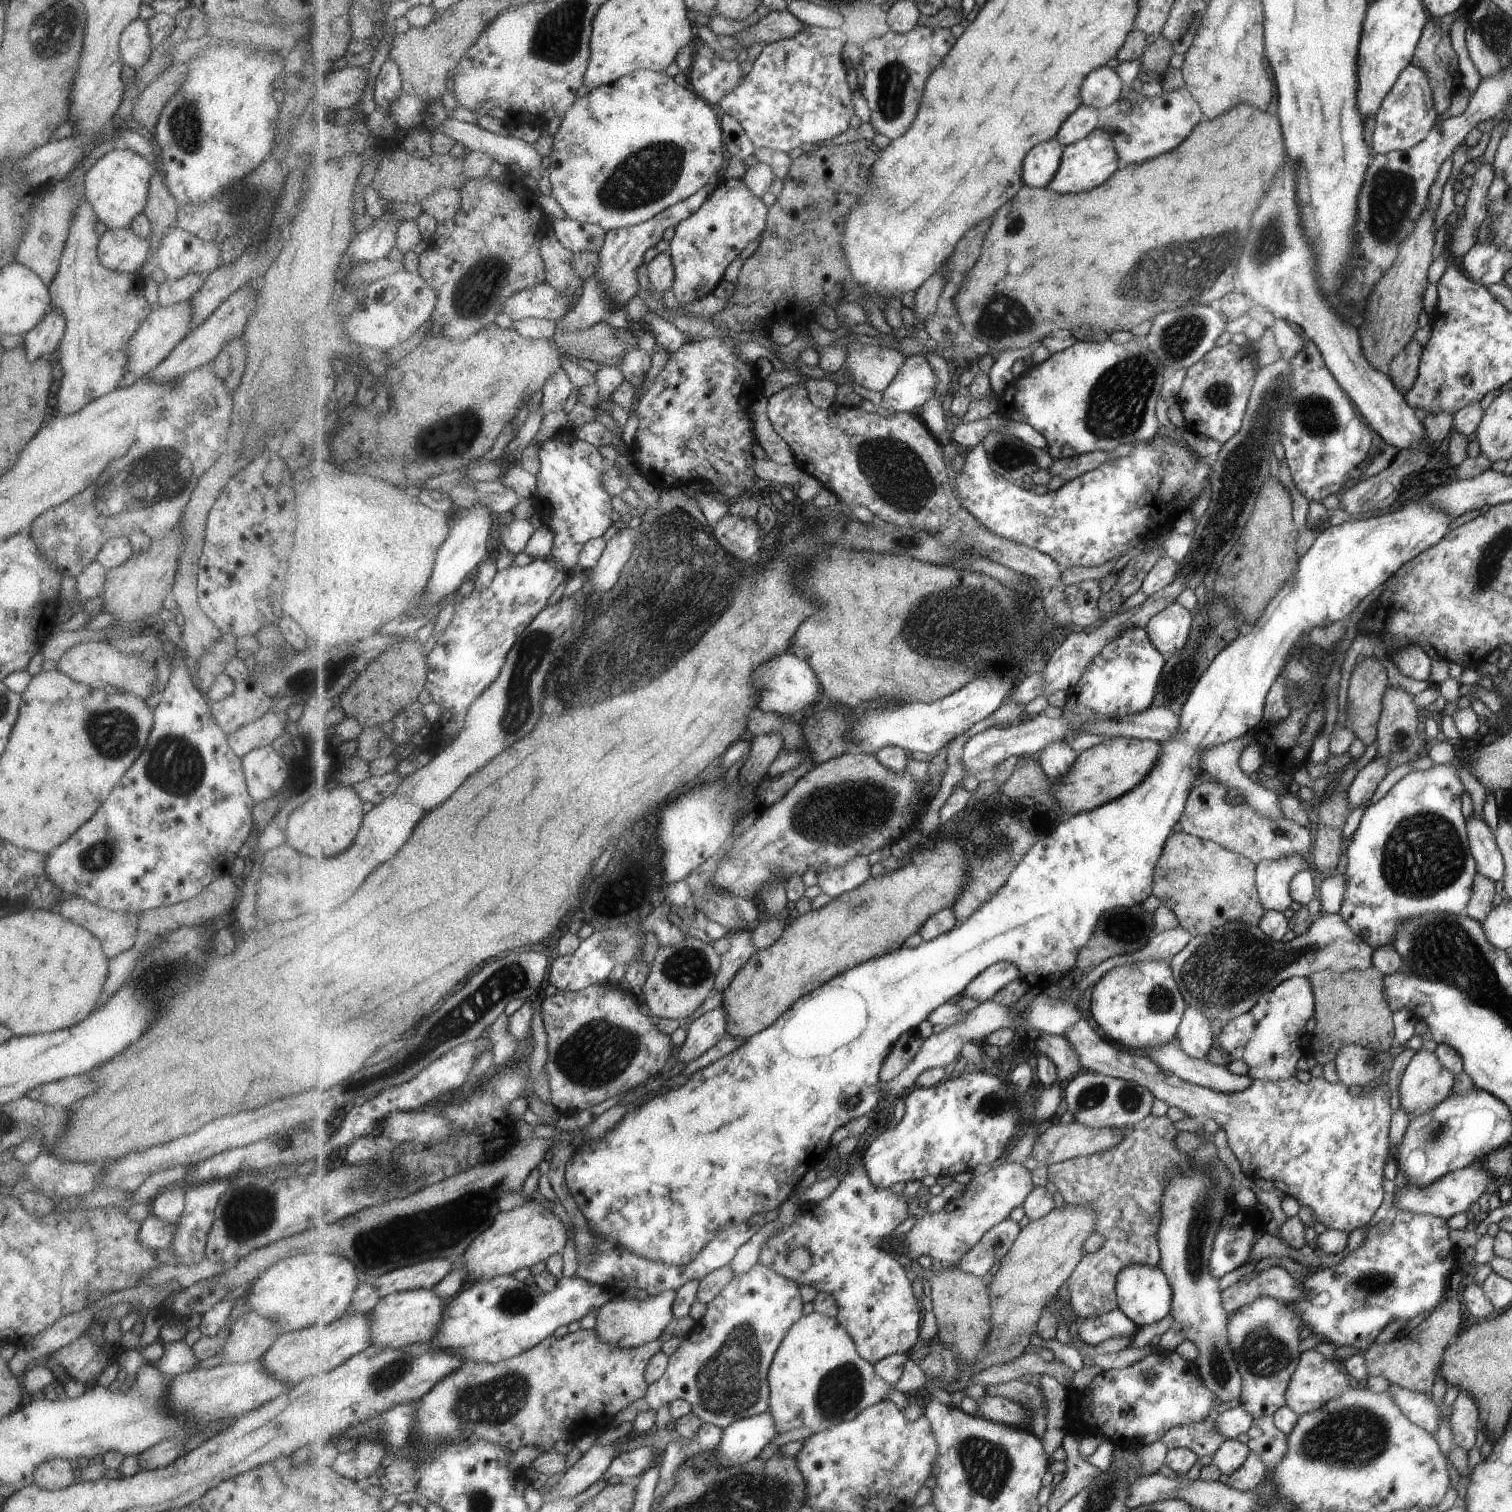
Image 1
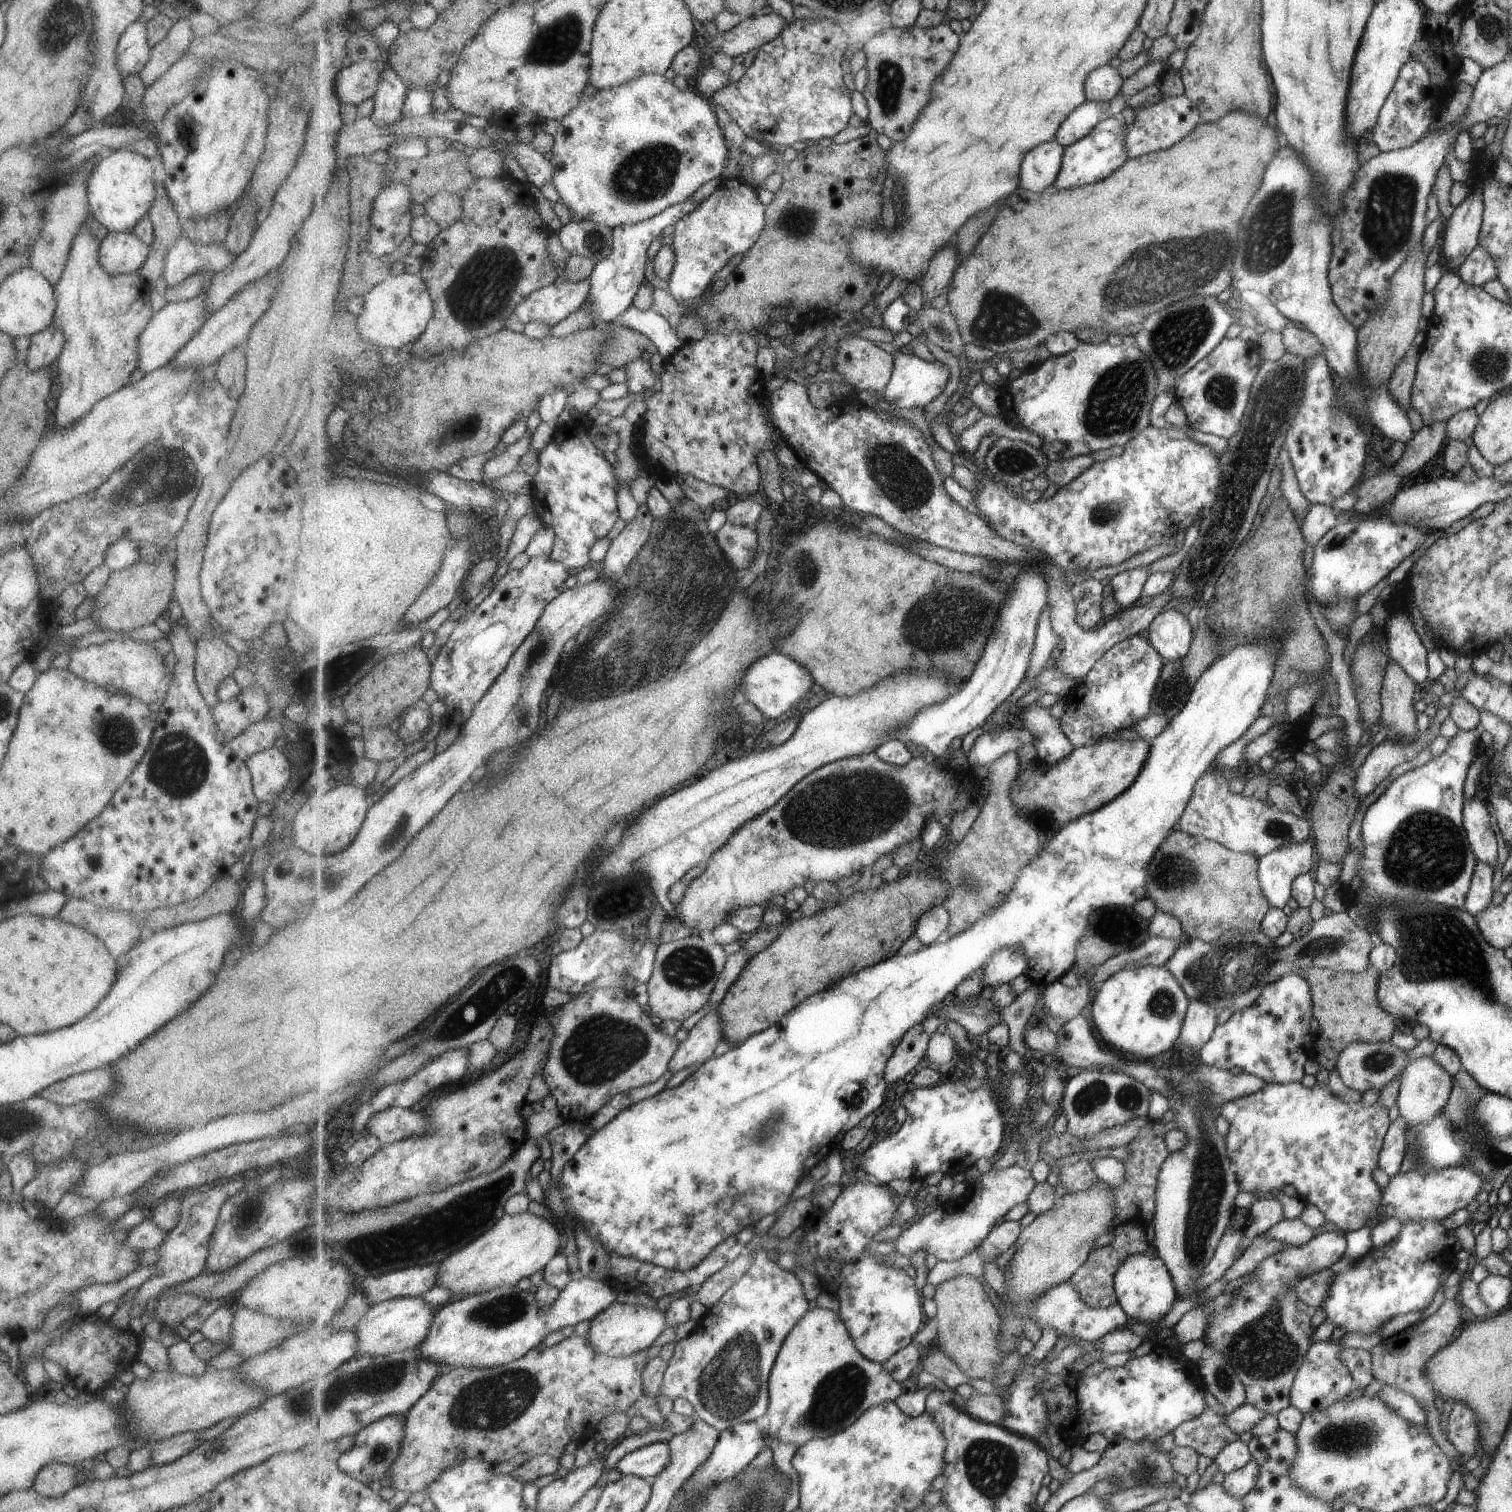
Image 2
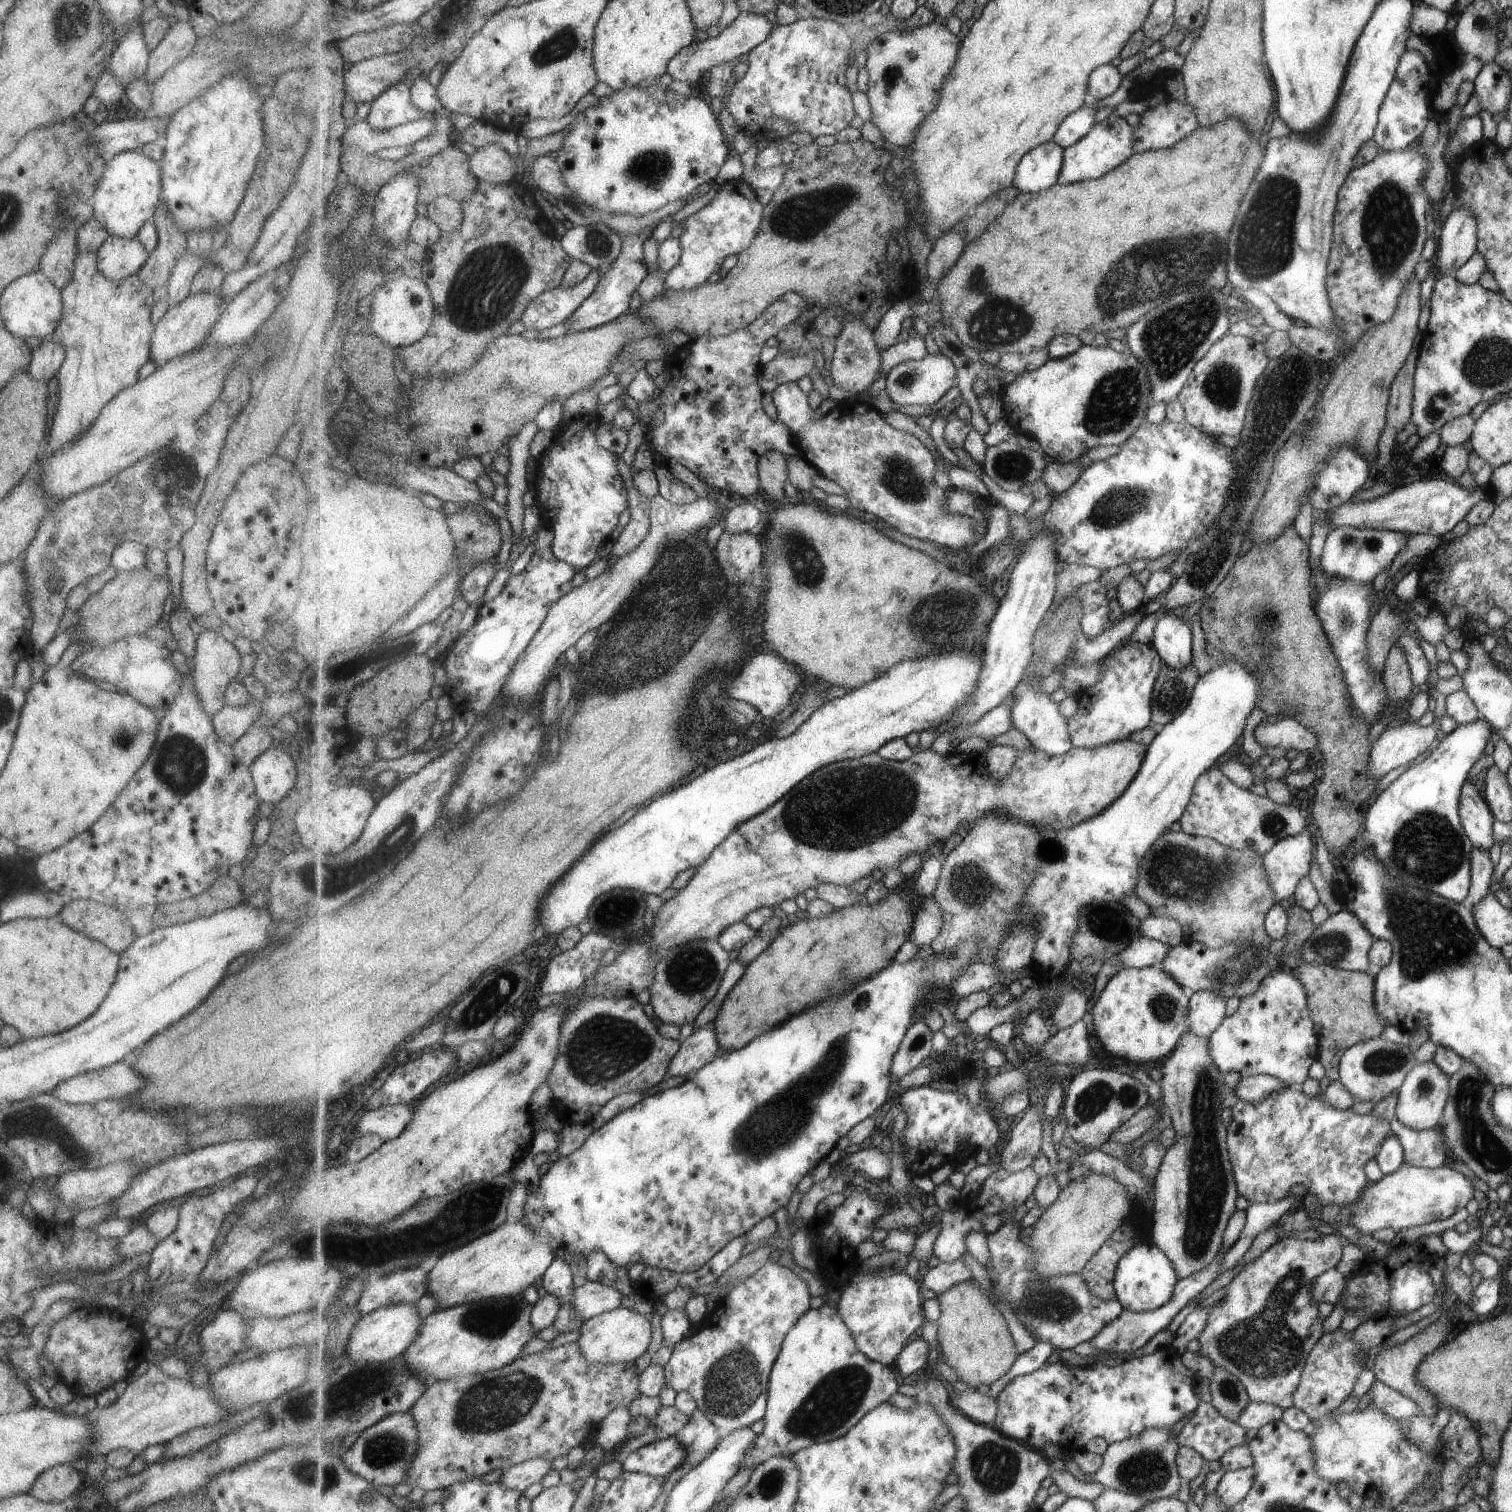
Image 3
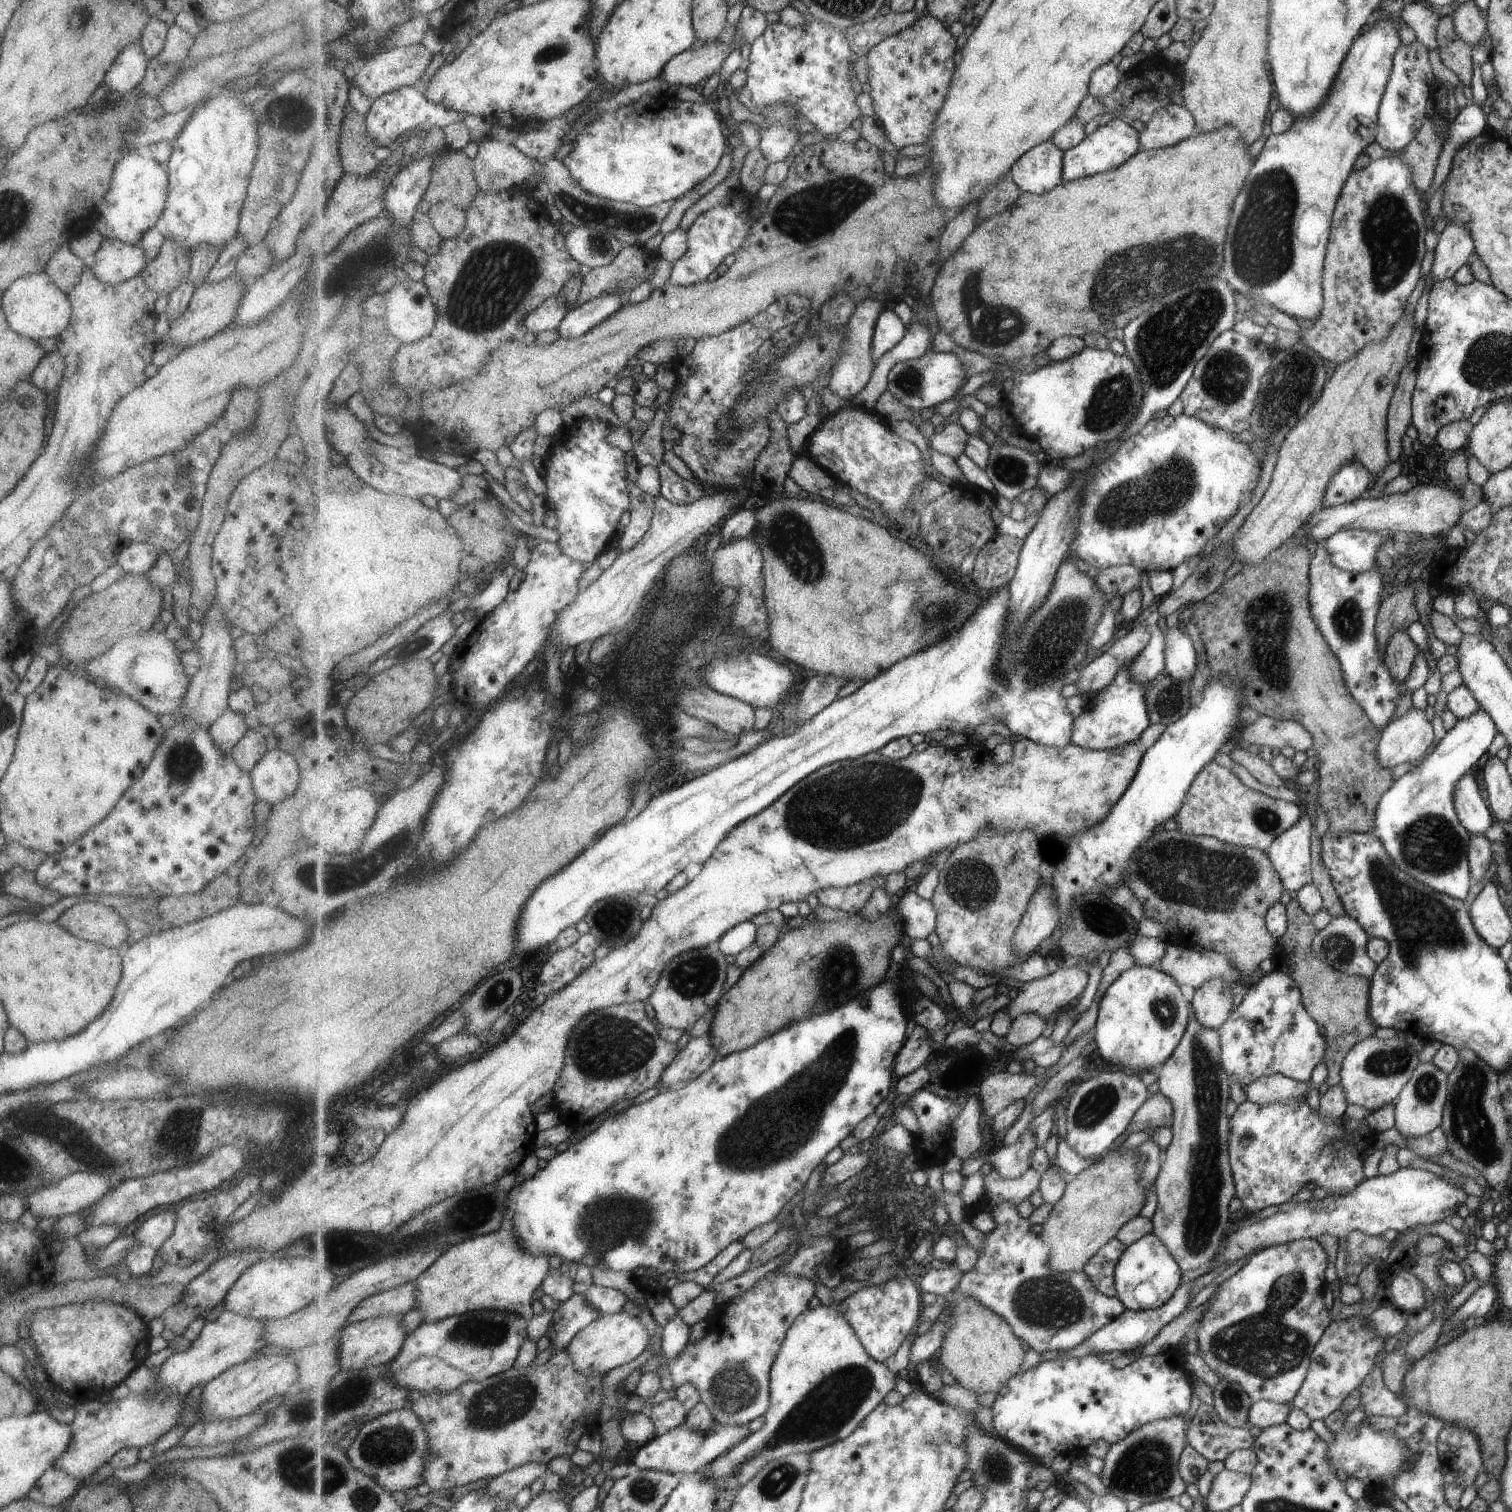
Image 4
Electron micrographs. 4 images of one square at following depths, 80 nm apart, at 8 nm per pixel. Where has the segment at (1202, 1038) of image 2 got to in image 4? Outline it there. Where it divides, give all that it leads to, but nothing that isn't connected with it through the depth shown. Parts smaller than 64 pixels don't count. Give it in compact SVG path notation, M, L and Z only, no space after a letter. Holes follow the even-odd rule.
M1219 976L1203 982L1193 992L1190 1008L1195 1020L1205 1028L1217 1029L1230 1016L1231 998L1234 990L1231 984Z

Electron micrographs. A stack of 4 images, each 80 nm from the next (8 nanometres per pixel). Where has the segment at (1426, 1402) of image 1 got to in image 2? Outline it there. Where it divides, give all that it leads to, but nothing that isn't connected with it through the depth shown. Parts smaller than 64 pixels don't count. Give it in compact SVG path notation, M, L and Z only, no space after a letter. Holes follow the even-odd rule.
M1383 1385L1377 1394L1379 1394L1379 1398L1383 1402L1387 1402L1387 1406L1393 1412L1397 1412L1402 1418L1417 1424L1419 1427L1426 1426L1427 1412L1413 1396L1409 1396L1408 1393L1399 1390L1399 1388L1393 1388L1393 1386L1388 1385Z

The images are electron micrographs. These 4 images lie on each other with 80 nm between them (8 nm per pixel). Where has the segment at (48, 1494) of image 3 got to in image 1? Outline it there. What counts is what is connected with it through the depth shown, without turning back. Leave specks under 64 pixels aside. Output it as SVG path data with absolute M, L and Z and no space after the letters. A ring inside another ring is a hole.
M51 1458L43 1460L41 1464L35 1466L32 1480L39 1488L45 1490L59 1490L75 1483L75 1474L73 1474L74 1463L61 1458Z

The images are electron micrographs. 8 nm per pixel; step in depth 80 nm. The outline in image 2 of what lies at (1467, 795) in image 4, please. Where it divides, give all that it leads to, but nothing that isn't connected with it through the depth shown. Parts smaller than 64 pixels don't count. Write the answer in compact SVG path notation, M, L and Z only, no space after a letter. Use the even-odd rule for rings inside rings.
M1475 797L1467 800L1462 808L1463 829L1467 830L1467 841L1470 842L1471 852L1477 862L1491 866L1491 870L1497 868L1498 849L1497 840L1489 826L1489 811L1486 802L1479 802Z

